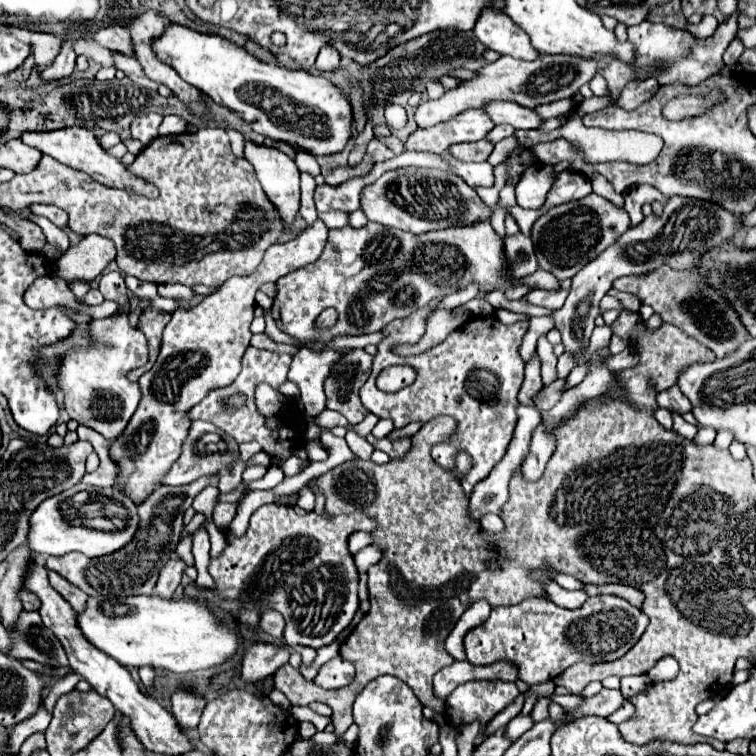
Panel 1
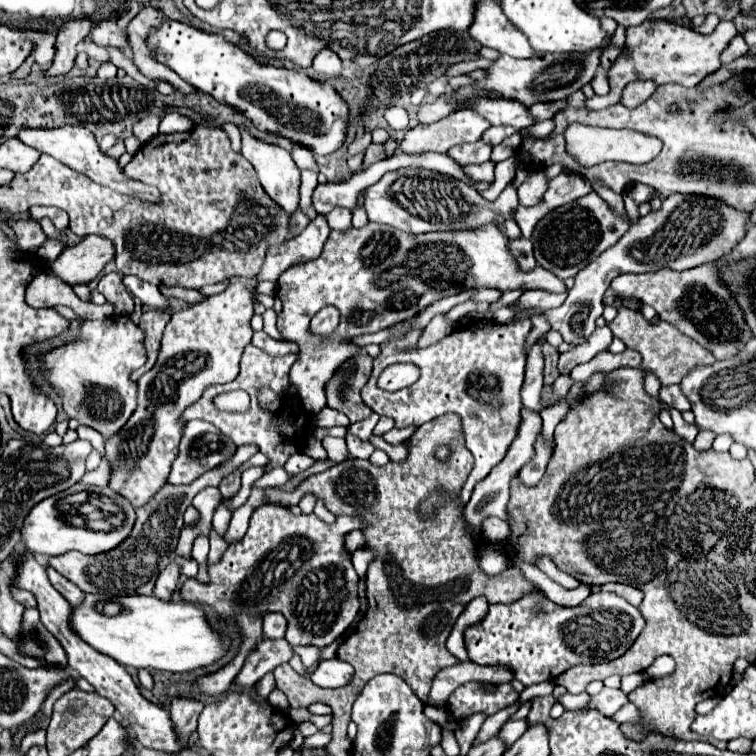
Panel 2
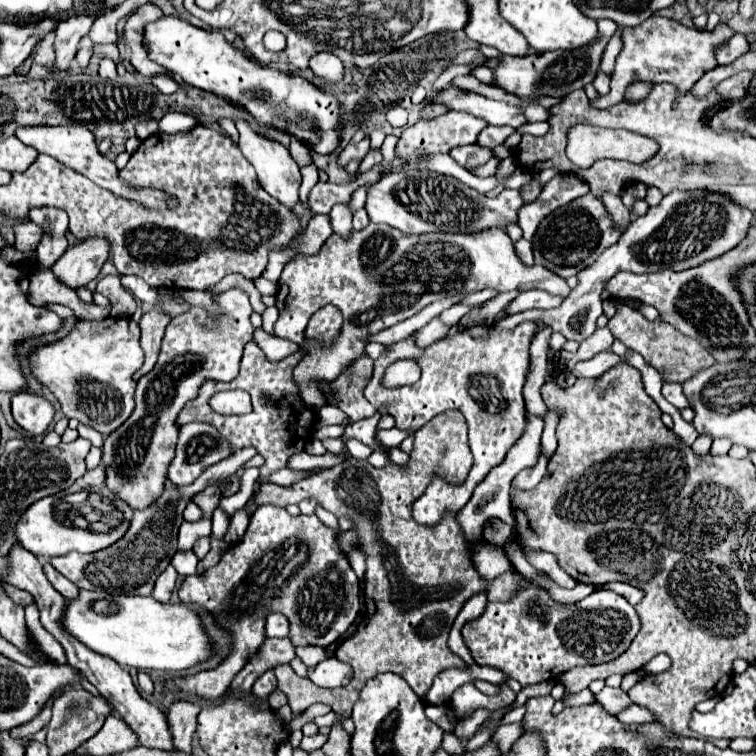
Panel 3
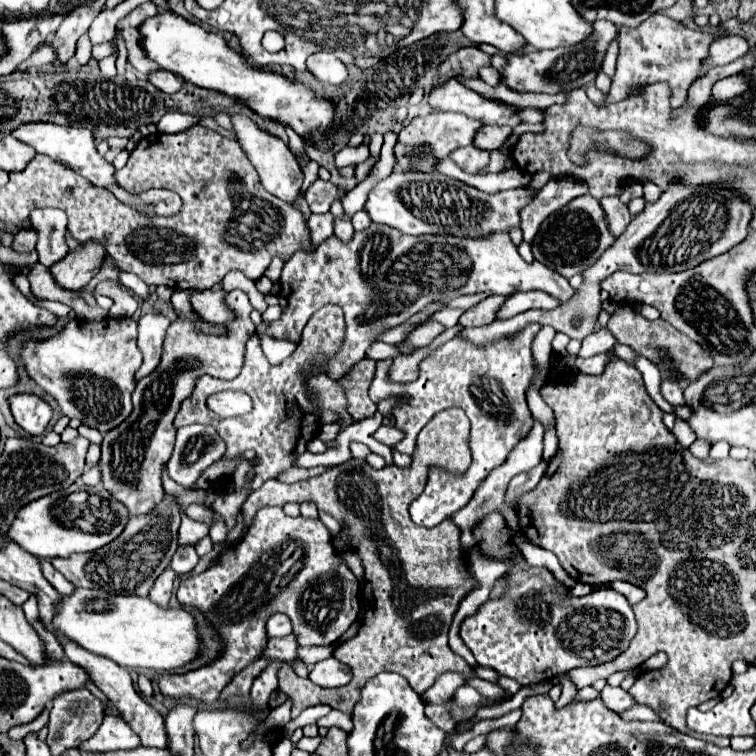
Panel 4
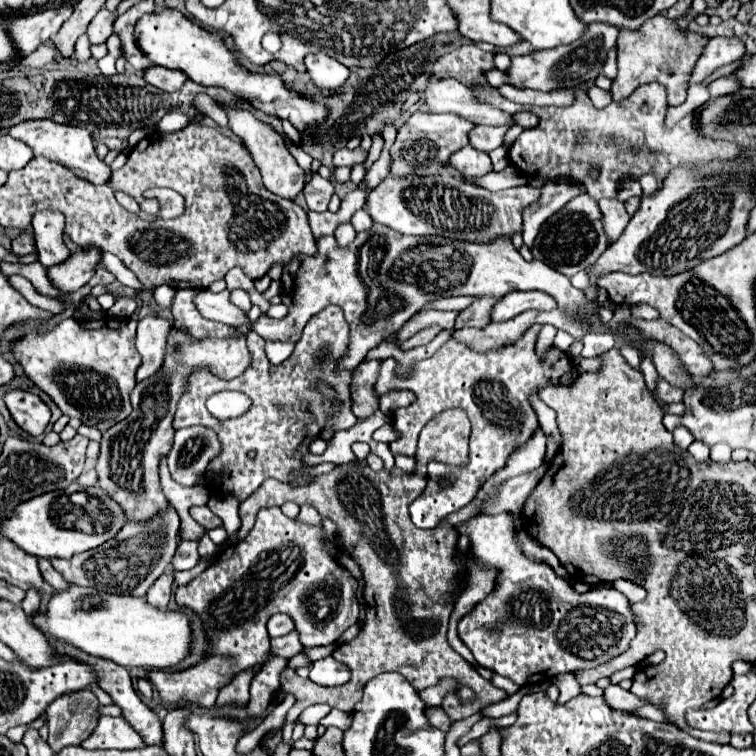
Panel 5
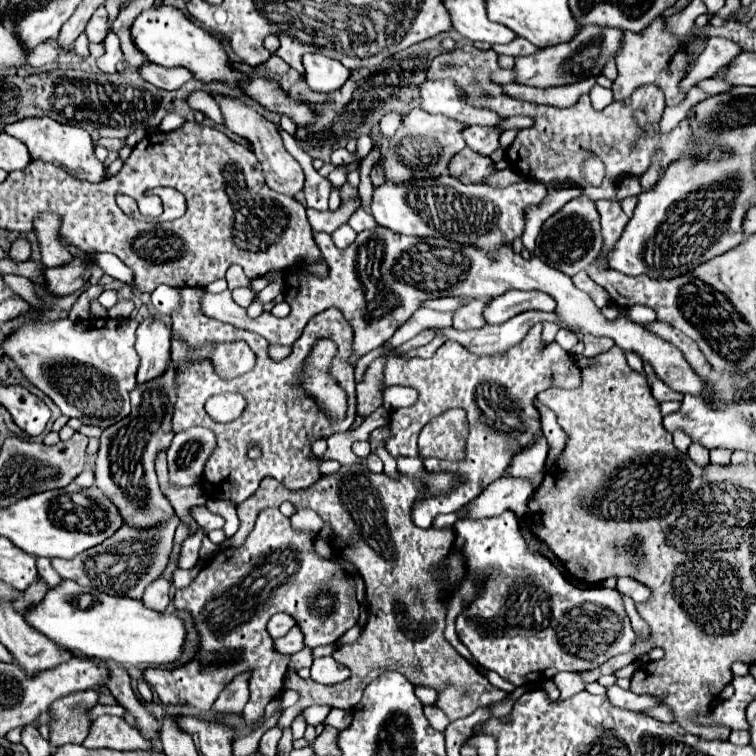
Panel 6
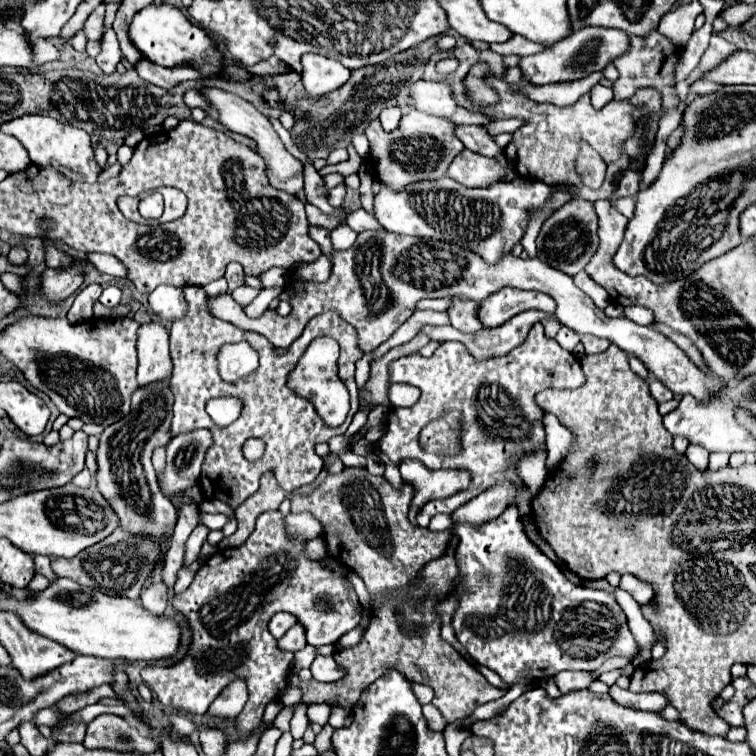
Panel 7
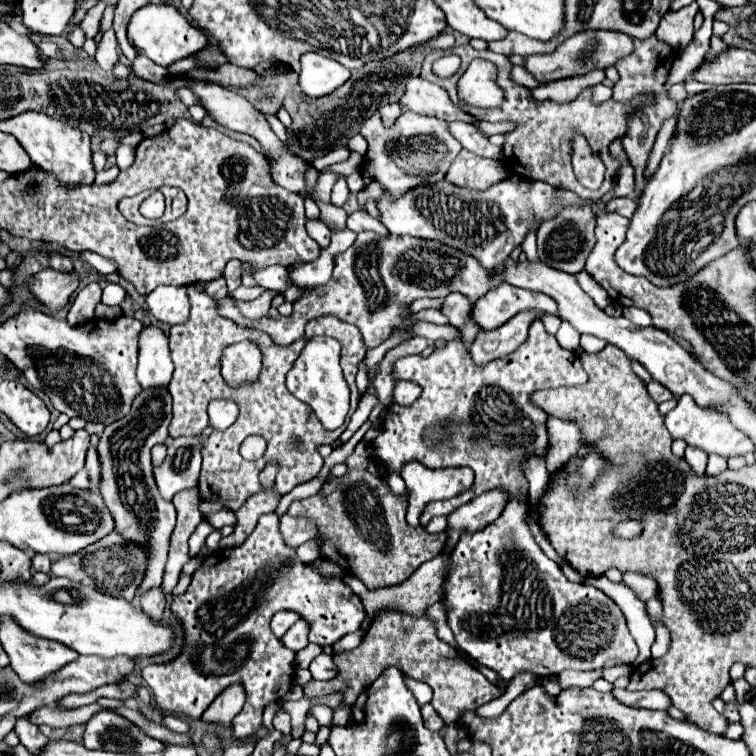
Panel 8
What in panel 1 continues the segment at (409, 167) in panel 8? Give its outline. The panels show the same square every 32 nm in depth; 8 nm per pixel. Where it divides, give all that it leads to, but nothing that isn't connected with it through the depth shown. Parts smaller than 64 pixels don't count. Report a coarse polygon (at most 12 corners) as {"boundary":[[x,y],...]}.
{"boundary":[[470,110],[446,124],[416,130],[406,148],[440,154],[482,140],[494,122]]}

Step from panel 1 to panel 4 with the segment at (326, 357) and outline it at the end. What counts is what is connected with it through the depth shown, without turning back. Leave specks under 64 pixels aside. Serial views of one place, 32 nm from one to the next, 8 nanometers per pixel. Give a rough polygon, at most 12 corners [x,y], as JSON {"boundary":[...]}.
{"boundary":[[508,232],[330,236],[284,264],[266,334],[300,342],[326,304],[338,380],[378,334],[476,292],[574,288]]}

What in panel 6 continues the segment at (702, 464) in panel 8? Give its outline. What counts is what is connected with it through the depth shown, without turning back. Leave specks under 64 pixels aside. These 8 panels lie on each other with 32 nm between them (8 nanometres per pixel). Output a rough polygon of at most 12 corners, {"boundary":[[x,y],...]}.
{"boundary":[[692,442],[688,454],[696,464],[708,464],[708,448]]}

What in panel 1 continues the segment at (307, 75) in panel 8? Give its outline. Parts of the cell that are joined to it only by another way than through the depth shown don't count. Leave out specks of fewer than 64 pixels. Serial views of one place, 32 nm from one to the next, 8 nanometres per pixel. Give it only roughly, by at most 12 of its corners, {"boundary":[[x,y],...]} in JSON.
{"boundary":[[322,46],[316,68],[332,72],[340,68],[340,54],[334,46]]}

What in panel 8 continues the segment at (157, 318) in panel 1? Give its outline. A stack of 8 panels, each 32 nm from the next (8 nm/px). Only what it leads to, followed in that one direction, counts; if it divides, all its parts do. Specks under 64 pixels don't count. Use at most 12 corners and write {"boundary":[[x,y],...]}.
{"boundary":[[144,326],[138,340],[138,382],[168,388],[174,364],[168,336]]}

